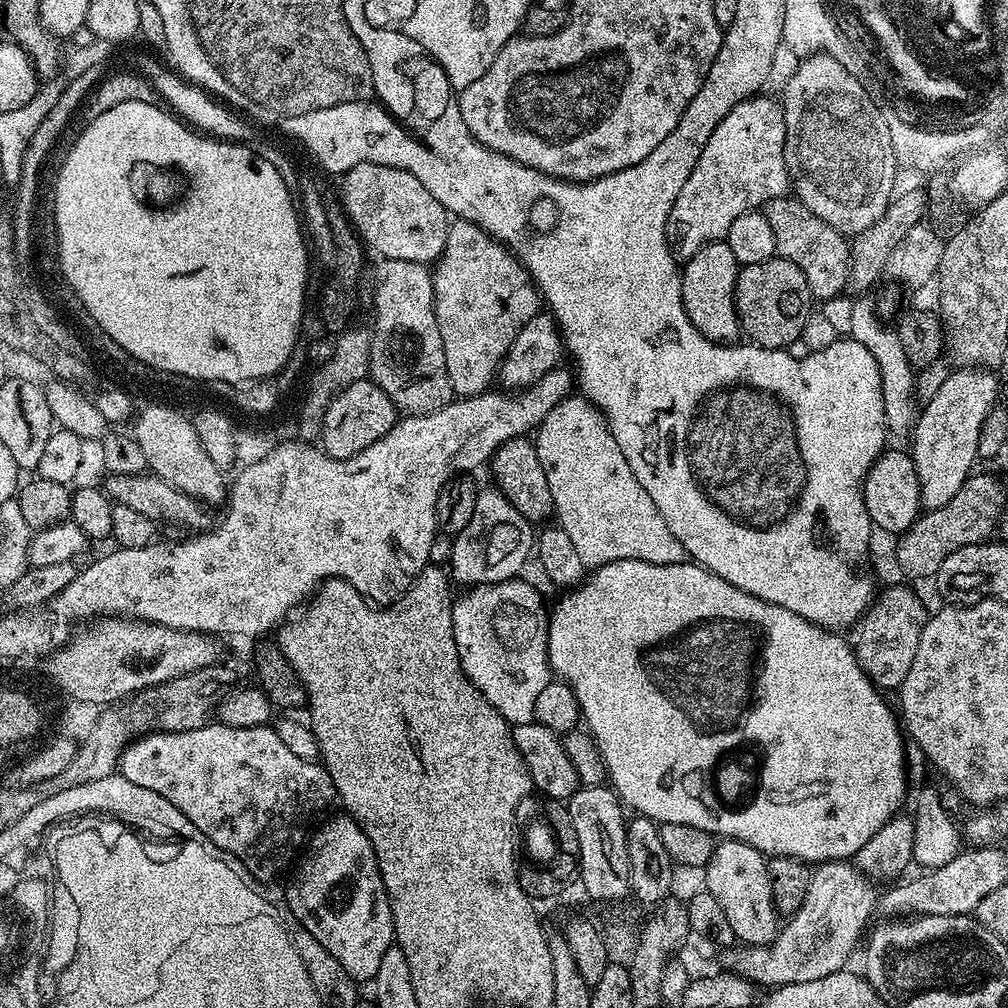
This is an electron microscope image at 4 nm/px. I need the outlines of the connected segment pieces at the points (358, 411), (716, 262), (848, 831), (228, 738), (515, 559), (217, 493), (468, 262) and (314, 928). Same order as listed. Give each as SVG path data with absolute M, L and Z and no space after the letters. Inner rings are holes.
M365 378L341 389L333 397L325 410L318 440L326 455L333 456L335 460L345 460L366 450L366 446L374 446L378 438L396 425L397 419L396 404L390 402L388 395L371 378Z
M726 242L702 246L698 254L683 261L680 277L684 309L696 329L715 344L735 344L741 339L740 319L736 313L736 279L741 267Z
M610 562L595 569L575 591L565 591L561 596L564 597L556 605L551 605L548 618L548 667L572 687L583 723L595 738L608 768L607 779L629 809L636 808L632 810L649 816L659 825L681 823L697 827L716 838L746 842L765 857L792 856L809 866L831 860L851 861L856 852L903 809L900 807L908 792L908 780L904 777L906 736L901 721L893 705L891 708L884 701L885 693L859 665L853 645L840 637L843 635L811 624L782 606L774 606L774 602L754 598L695 562Z
M209 722L184 732L150 732L125 748L120 755L118 772L130 778L130 782L162 794L166 802L174 802L174 806L194 822L197 832L206 834L206 838L214 842L217 850L239 861L251 879L265 882L276 882L291 866L292 859L294 864L296 851L305 847L308 827L312 823L315 825L325 815L323 812L331 806L332 800L334 804L337 799L336 787L323 763L298 758L298 754L293 754L282 738L278 738L272 726L231 728L219 722Z
M495 487L477 491L474 518L466 522L461 532L455 533L453 540L456 541L452 544L450 576L463 586L497 584L519 577L528 555L534 552L533 525Z
M161 407L146 410L144 416L139 416L131 425L130 432L141 446L148 468L155 475L170 482L170 486L190 494L195 500L201 500L206 506L225 503L225 473L218 466L214 466L214 462L210 462L206 450L202 450L202 442L198 442L198 434L192 421L183 411L173 408L168 412Z
M456 218L448 225L448 237L446 238L444 253L440 255L439 260L435 261L434 271L432 272L432 285L434 286L434 310L438 318L438 330L442 334L442 350L446 354L446 374L450 378L453 393L457 397L463 398L477 396L479 392L489 391L491 384L488 383L497 379L500 363L508 356L514 338L518 338L518 330L522 330L522 326L526 326L526 322L530 322L530 318L534 318L536 313L541 311L540 293L537 292L535 284L532 283L532 277L524 269L524 265L516 257L515 252L510 251L504 244L492 237L489 232L483 232L478 225L470 223L469 220Z
M347 814L339 815L333 820L325 819L319 825L320 833L311 837L308 857L299 861L300 873L296 880L289 882L288 888L283 889L283 894L288 899L294 919L303 928L310 930L310 934L314 934L314 938L322 942L322 946L326 946L326 954L337 960L338 966L342 966L342 970L346 970L352 980L372 982L382 958L394 944L392 907L384 889L382 874L378 870L374 846L370 846L370 838L366 838L358 821Z

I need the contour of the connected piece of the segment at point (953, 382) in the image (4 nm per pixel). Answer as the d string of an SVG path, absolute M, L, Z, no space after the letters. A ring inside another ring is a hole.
M956 368L949 371L946 382L938 386L938 394L934 394L934 398L930 398L923 405L924 413L919 413L910 432L910 455L914 462L914 470L920 472L920 502L925 509L946 506L946 502L950 502L950 498L954 498L954 494L958 494L958 490L962 490L969 476L973 475L972 463L977 463L978 460L978 438L983 419L998 404L996 375L995 371L983 368Z

